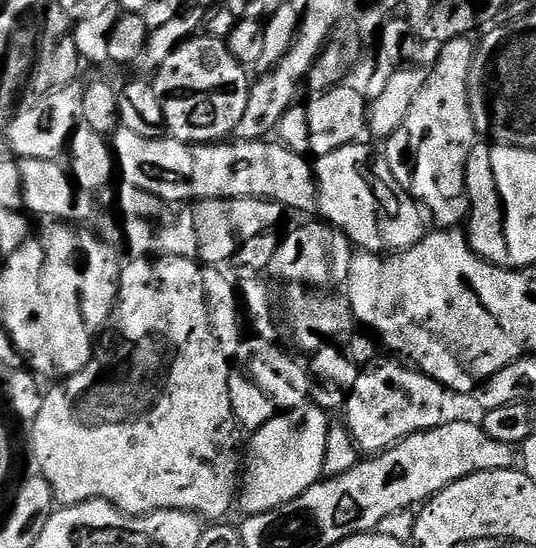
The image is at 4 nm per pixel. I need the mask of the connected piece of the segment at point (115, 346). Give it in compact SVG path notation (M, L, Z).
M162 257L155 259L132 259L121 268L120 271L120 290L116 292L116 305L112 309L110 324L103 330L102 336L99 338L98 344L95 346L90 363L86 363L86 367L82 367L82 371L78 371L73 377L65 377L53 389L49 388L44 394L44 402L42 403L42 411L38 411L38 419L31 422L32 429L32 457L36 460L39 476L44 478L49 487L52 488L52 496L61 506L77 505L83 501L108 501L113 507L122 513L130 513L139 515L141 513L156 513L160 509L181 509L184 513L194 513L201 519L207 519L209 522L216 523L227 515L238 501L238 490L242 484L242 436L241 430L238 428L238 422L232 404L230 403L230 375L232 374L232 362L236 360L236 352L242 340L240 334L240 317L236 314L236 305L238 309L238 293L232 290L232 285L226 278L220 274L219 268L210 265L201 265L198 261L190 259L182 259L181 257Z

